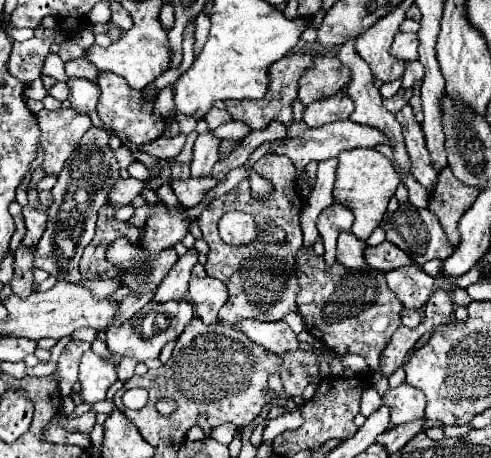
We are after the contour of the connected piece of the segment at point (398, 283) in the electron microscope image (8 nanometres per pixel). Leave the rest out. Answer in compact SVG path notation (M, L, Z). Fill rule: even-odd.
M419 265L399 267L385 273L387 285L405 307L423 307L433 293L433 277L427 275Z

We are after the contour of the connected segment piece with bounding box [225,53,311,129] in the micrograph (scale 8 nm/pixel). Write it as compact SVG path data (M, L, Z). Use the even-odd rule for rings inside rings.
M297 53L297 55L287 55L279 61L275 61L269 67L269 89L267 95L263 99L247 99L247 101L225 101L227 111L233 115L233 119L243 121L245 125L249 125L249 129L265 129L269 127L269 123L273 121L281 121L285 127L293 125L293 101L297 99L297 81L301 77L301 73L311 65L311 57Z

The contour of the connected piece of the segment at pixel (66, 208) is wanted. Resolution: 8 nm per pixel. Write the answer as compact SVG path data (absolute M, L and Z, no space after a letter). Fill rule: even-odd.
M91 129L95 135L83 135L79 147L71 153L71 159L63 165L61 179L53 187L53 205L47 211L47 229L37 245L35 267L47 271L55 279L79 283L79 259L83 249L95 237L95 219L99 207L107 201L111 193L111 183L119 179L119 163L113 149L109 147L111 131Z

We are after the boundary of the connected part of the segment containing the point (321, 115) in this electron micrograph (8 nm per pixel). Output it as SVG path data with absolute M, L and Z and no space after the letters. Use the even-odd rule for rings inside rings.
M337 91L335 95L331 95L331 99L321 99L307 105L303 113L303 121L315 129L333 121L349 119L353 107L355 103L351 103L351 97L345 91Z

